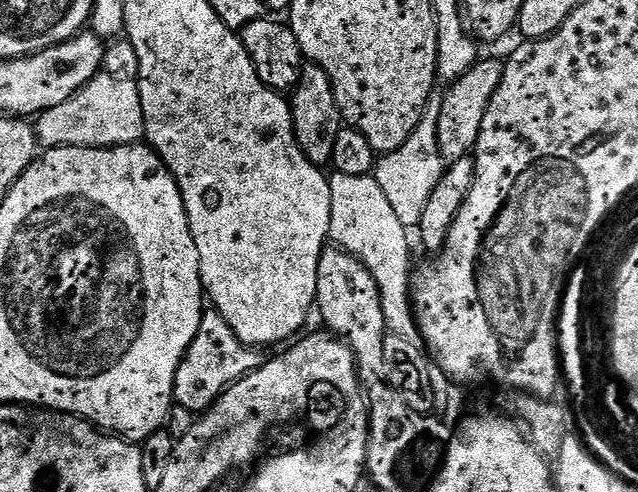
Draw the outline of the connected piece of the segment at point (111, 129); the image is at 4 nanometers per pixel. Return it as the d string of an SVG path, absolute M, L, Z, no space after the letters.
M105 76L91 78L72 101L59 103L59 107L51 107L36 118L37 139L45 149L112 149L114 145L137 143L144 138L143 103L136 80Z

